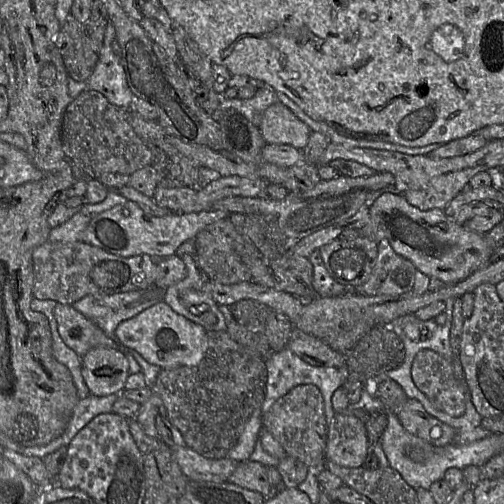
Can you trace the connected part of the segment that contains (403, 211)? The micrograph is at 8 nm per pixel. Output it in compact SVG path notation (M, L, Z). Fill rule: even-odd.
M383 193L371 204L369 221L361 229L361 235L377 244L387 239L392 249L411 261L417 270L445 284L454 284L482 268L495 251L484 235L458 225L443 210L420 210L403 195L394 193Z

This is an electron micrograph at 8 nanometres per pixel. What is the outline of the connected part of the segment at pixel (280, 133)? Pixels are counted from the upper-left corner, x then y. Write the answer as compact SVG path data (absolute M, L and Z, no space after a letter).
M281 102L264 111L259 129L267 144L291 145L299 150L306 147L312 134L309 126Z

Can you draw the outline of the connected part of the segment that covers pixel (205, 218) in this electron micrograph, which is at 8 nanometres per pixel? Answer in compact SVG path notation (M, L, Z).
M127 201L95 216L82 235L82 242L101 248L120 257L133 257L137 255L149 255L154 259L164 259L175 255L179 247L189 240L195 240L196 235L206 226L230 217L231 213L222 210L201 211L193 213L173 213L162 217L146 214L141 207Z

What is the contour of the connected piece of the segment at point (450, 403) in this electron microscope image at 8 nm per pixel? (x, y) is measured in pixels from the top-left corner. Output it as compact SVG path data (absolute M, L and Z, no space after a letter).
M420 350L412 362L411 377L415 386L429 398L438 410L452 417L459 417L464 414L466 399L471 398L471 394L465 378L460 380L455 377L452 362L433 350Z

